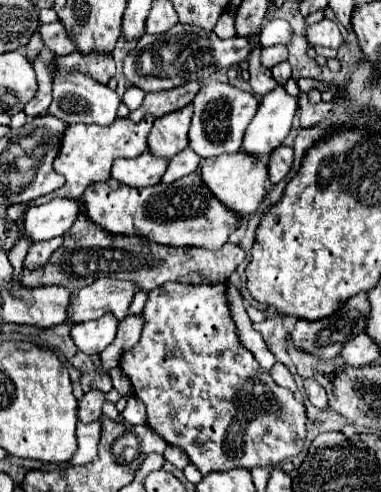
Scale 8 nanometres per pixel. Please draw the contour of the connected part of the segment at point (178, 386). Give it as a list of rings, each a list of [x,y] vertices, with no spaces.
[[[162,284],[160,288],[154,288],[148,296],[148,302],[146,302],[146,308],[142,310],[144,314],[144,332],[142,332],[142,338],[140,342],[132,348],[132,350],[126,350],[122,354],[122,360],[120,360],[120,368],[126,376],[130,376],[130,382],[134,386],[134,396],[140,398],[144,402],[144,406],[148,408],[148,426],[160,434],[168,444],[172,446],[178,446],[182,448],[190,462],[206,476],[208,472],[214,472],[214,470],[230,470],[230,468],[256,468],[256,466],[274,466],[274,464],[280,464],[282,460],[288,460],[288,458],[294,458],[296,454],[302,452],[304,448],[304,440],[306,440],[306,408],[304,404],[294,396],[294,392],[290,392],[288,388],[282,388],[278,386],[270,372],[262,370],[256,362],[256,358],[252,356],[250,350],[246,350],[240,340],[238,340],[238,334],[236,334],[236,326],[230,318],[230,310],[228,310],[228,298],[226,298],[226,290],[228,290],[228,284],[198,284],[198,286],[192,286],[192,284]]]

